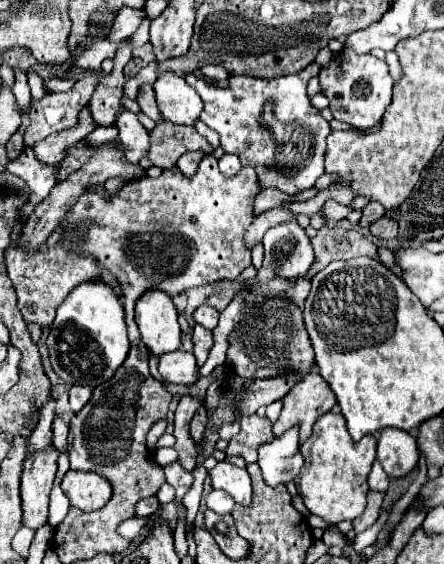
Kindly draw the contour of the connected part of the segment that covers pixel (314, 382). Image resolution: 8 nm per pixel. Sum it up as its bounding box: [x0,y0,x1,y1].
[274,371,336,445]

